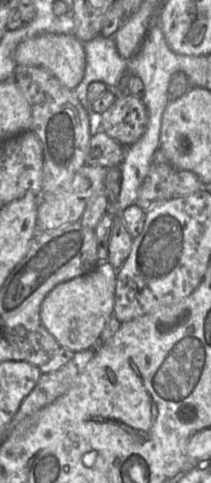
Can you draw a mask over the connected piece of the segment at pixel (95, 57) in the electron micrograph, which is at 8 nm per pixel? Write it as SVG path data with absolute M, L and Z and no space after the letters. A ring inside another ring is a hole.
M98 34L84 42L86 67L82 81L73 90L88 115L94 113L87 100L87 89L91 82L103 82L107 89L116 91L123 76L128 72L128 61L118 53L114 37Z

